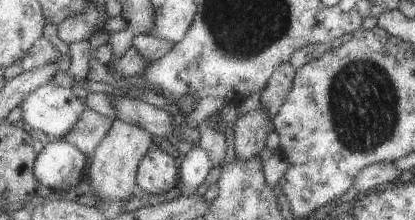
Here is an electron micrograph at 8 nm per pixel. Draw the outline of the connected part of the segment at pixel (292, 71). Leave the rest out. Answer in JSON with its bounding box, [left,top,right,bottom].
[261,62,298,118]

